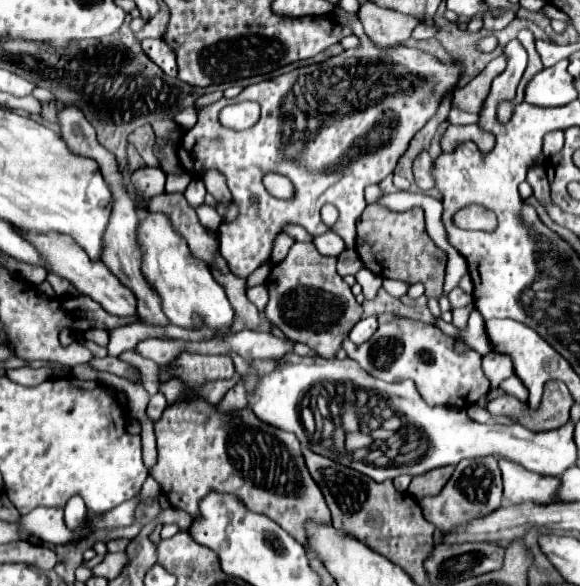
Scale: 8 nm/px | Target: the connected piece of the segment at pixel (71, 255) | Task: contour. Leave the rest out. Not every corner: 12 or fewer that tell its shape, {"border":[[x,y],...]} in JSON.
{"border":[[23,234],[51,258],[51,272],[105,312],[137,314],[135,294],[103,262],[59,234]]}

